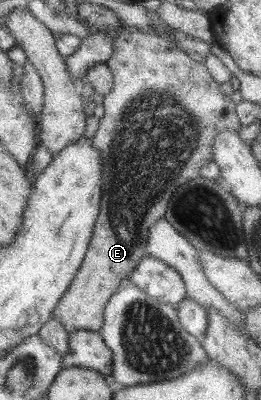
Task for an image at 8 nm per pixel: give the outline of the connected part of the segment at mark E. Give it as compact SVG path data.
M121 27L113 39L113 52L105 61L111 72L111 91L103 95L103 116L91 137L98 152L102 176L99 214L90 235L89 245L79 270L67 291L52 311L52 319L61 323L67 333L75 329L99 331L105 304L132 269L145 256L149 227L163 218L167 203L183 183L199 177L199 169L212 160L210 144L223 128L238 133L242 126L235 115L235 104L220 90L203 62L196 62L165 35L142 29Z

